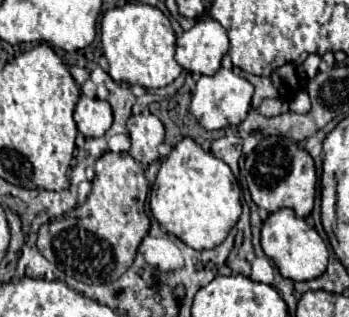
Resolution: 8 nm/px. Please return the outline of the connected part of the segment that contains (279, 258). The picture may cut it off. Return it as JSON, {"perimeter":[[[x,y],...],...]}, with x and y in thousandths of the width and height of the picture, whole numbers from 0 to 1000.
{"perimeter":[[[825,656],[774,675],[768,694],[756,700],[751,789],[762,795],[768,814],[779,814],[779,826],[797,839],[814,877],[831,877],[848,890],[911,877],[940,833],[940,782],[917,751],[917,738],[894,713],[883,713],[871,688],[842,681],[842,669]]]}

